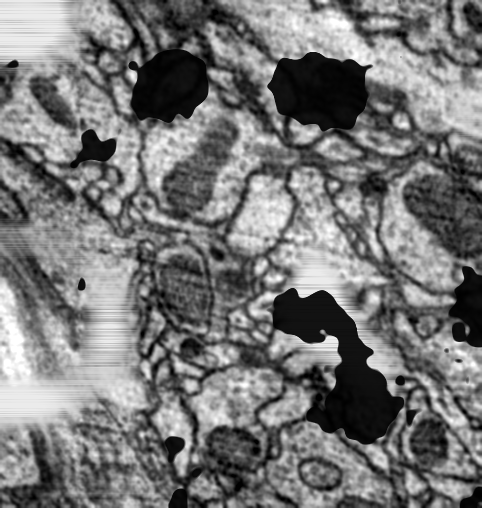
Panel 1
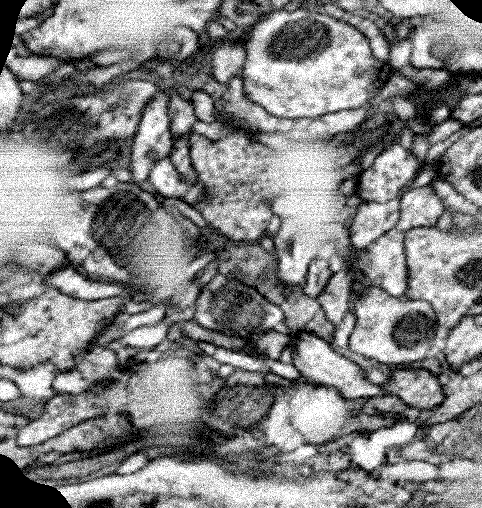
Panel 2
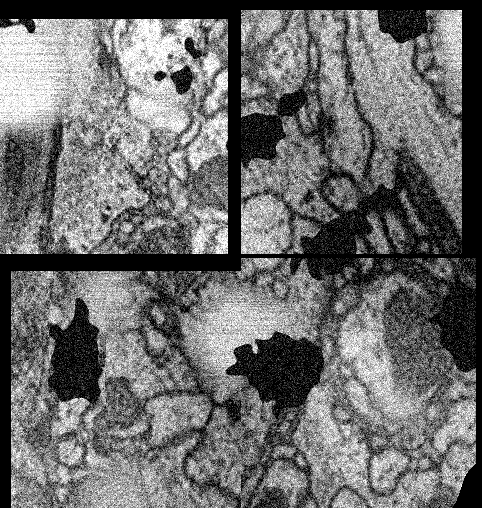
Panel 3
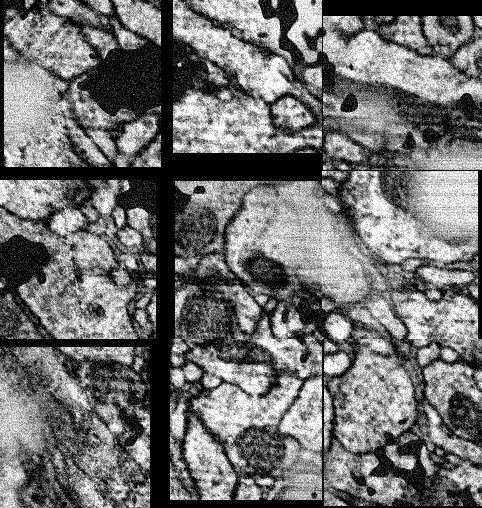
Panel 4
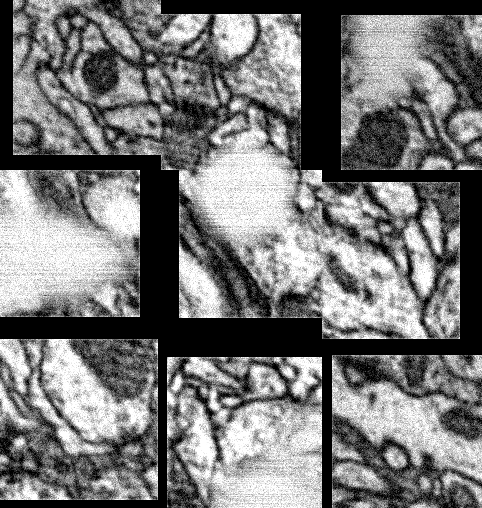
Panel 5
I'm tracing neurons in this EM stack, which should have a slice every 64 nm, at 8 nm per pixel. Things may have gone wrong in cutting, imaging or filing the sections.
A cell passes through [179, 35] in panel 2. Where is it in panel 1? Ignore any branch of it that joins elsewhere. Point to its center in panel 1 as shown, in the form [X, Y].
[400, 121]

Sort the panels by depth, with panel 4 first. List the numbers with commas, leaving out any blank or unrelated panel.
4, 3, 1, 5, 2

